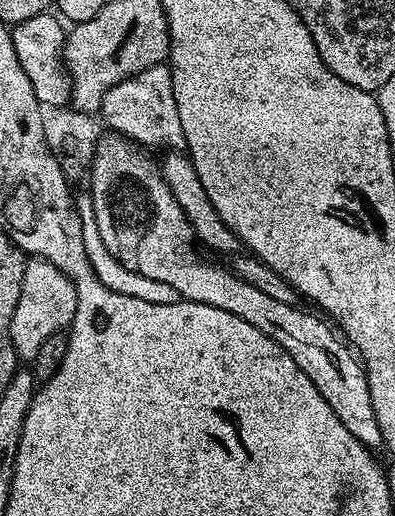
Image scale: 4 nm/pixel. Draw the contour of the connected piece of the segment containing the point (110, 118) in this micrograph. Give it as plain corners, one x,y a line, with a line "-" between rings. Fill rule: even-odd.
166,64
152,66
112,86
112,90
108,90
102,99
101,116
111,133
124,136
143,149
186,152
184,126
180,126
180,110
176,110
176,94
172,94
172,74

